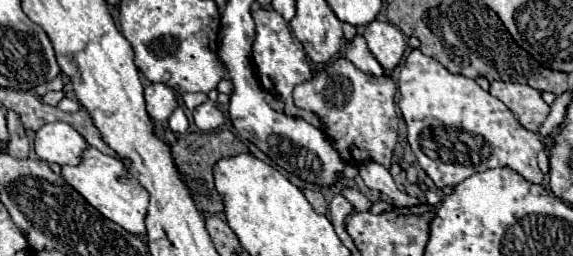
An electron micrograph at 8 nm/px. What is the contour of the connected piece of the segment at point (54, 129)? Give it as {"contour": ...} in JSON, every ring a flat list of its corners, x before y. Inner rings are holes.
{"contour":[[66,122,44,124,44,128,36,132,36,154,46,162,78,166,86,148,88,142]]}

